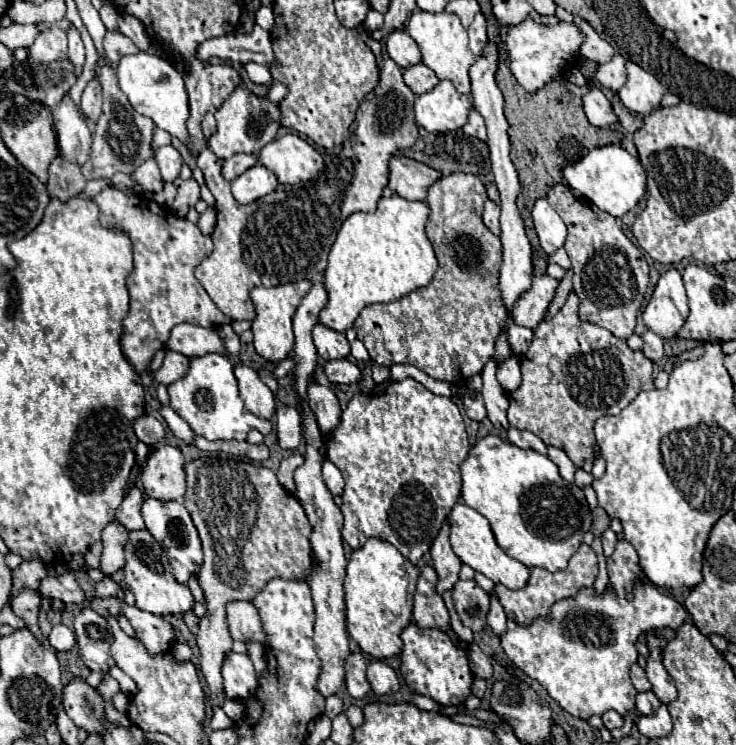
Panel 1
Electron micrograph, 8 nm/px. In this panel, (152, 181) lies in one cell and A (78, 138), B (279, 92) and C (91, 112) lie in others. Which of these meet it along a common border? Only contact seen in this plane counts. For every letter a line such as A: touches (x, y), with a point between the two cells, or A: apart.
A: apart
B: apart
C: apart

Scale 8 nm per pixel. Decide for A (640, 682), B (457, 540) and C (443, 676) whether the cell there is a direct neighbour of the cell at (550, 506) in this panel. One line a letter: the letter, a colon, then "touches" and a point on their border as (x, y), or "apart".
A: apart
B: touches (494, 535)
C: apart

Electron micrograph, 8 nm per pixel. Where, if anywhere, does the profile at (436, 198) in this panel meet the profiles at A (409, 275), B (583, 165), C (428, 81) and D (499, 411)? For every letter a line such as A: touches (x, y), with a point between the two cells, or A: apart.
A: touches (419, 287)
B: apart
C: apart
D: touches (484, 366)

